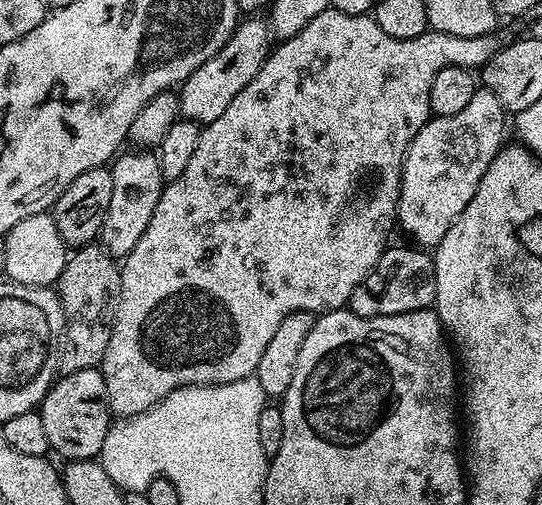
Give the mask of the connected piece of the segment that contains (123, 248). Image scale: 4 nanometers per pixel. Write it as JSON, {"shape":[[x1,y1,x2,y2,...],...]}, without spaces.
{"shape":[[122,151,111,164,111,203,105,211,99,243,114,258,123,258,135,250,135,242,143,238,143,230,147,230,147,222,151,222,151,214,155,214,155,206,159,206,161,191,167,183,152,151,133,151,137,152]]}

